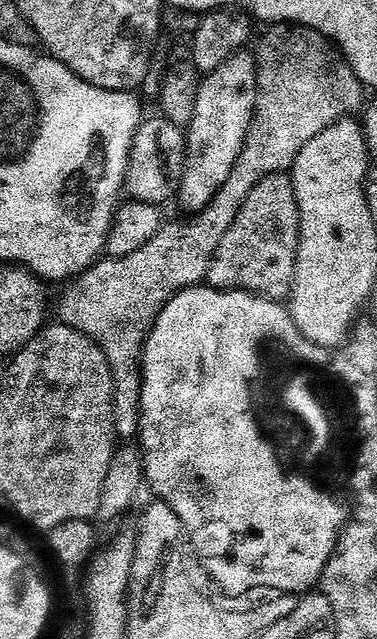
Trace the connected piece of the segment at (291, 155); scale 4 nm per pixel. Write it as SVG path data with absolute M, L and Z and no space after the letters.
M275 24L268 29L269 33L255 48L257 58L257 105L249 133L243 146L243 154L239 154L239 162L235 162L235 170L231 170L231 178L223 182L223 190L215 194L215 198L201 212L190 215L189 220L177 220L174 224L162 223L160 230L143 246L143 250L135 250L135 254L114 256L98 259L92 268L82 272L68 285L69 288L61 296L61 305L57 308L56 319L69 328L79 330L87 338L94 340L103 350L109 363L113 379L113 431L122 441L129 440L141 431L141 356L145 352L145 340L157 315L168 300L185 288L198 287L208 277L209 267L213 261L219 242L223 242L223 234L231 230L231 222L239 214L247 194L263 178L276 172L292 169L297 156L315 138L315 134L323 134L327 126L337 120L346 119L357 107L360 109L361 79L353 73L353 67L347 63L341 49L313 28L304 28L301 24Z

